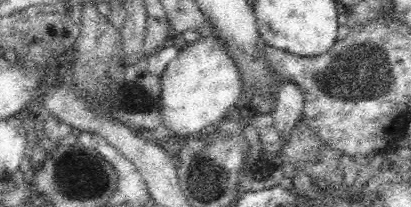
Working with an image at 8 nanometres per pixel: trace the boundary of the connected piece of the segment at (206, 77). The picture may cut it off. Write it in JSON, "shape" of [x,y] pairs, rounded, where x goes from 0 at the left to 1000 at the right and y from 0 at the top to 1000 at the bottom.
{"shape":[[[523,164],[455,213],[392,357],[392,609],[416,618],[431,657],[489,638],[557,560],[591,425],[596,406],[577,309]]]}

